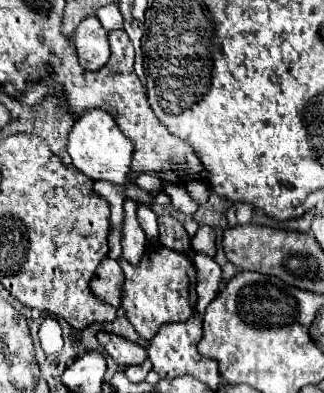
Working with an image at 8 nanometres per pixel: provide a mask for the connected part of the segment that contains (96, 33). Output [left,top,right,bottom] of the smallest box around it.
[72,16,112,70]

